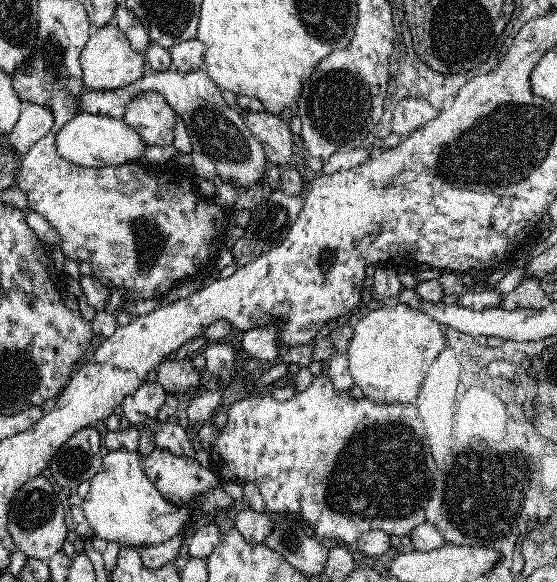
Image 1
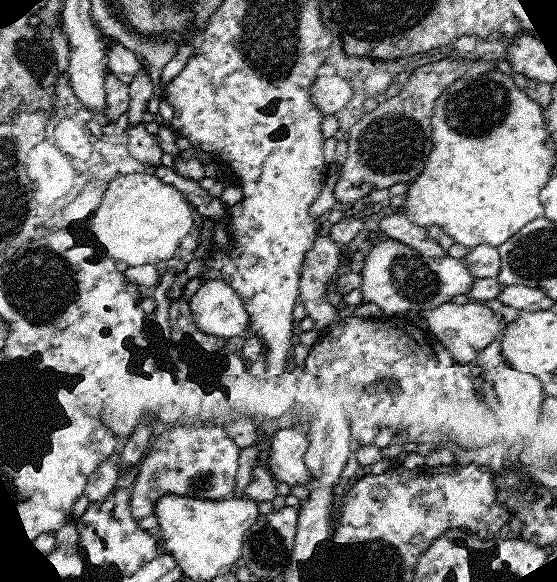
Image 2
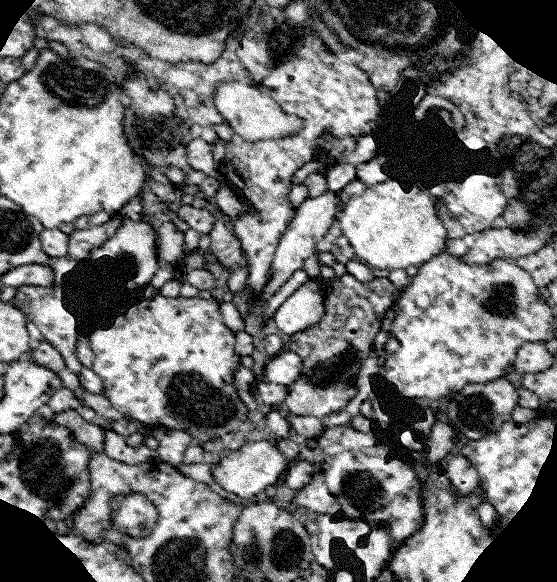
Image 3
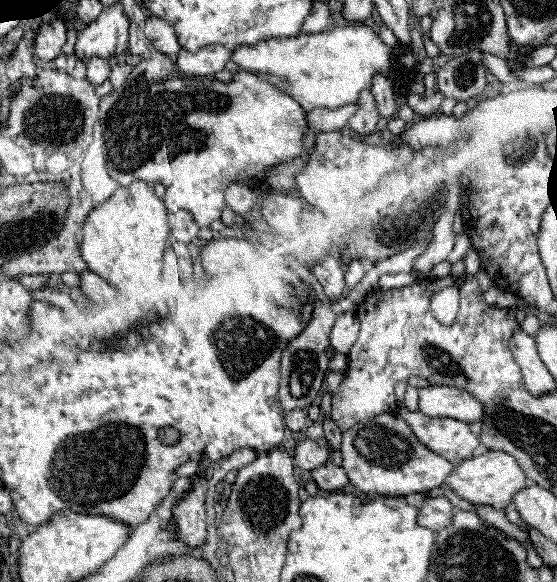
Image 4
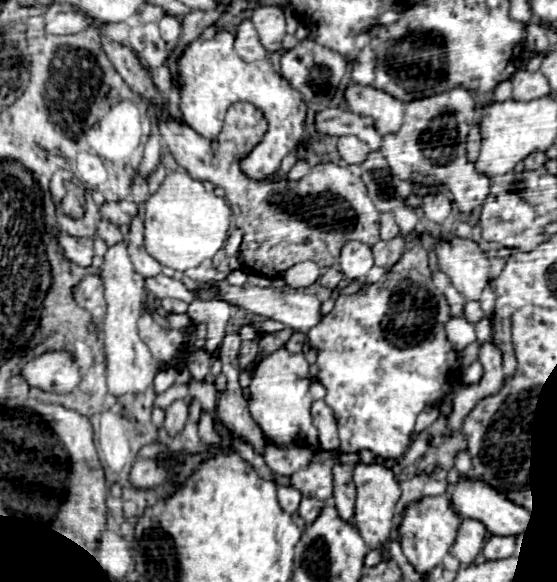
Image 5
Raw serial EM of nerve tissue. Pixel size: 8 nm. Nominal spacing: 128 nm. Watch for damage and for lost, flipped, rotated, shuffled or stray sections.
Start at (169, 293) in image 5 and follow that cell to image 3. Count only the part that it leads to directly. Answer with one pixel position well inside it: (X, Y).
(338, 177)

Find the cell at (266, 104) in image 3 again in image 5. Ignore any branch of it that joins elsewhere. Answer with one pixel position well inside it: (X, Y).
(131, 368)

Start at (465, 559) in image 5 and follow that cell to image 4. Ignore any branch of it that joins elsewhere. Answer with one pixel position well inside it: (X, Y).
(539, 380)

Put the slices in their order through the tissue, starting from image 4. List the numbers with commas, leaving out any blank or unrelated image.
4, 1, 2, 3, 5

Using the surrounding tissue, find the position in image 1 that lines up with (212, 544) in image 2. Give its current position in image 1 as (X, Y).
(105, 500)

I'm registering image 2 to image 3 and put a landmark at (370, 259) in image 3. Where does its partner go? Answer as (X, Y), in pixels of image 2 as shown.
(165, 253)

